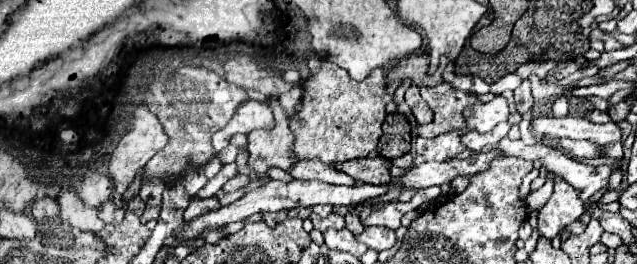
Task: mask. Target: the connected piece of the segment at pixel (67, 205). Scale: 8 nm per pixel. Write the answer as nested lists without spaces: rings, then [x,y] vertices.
[[[73,191],[59,195],[57,201],[61,207],[61,219],[67,221],[69,225],[73,225],[81,231],[91,231],[91,233],[97,233],[105,227],[105,223],[99,221],[99,217],[97,217],[97,209],[83,205],[83,201]]]

